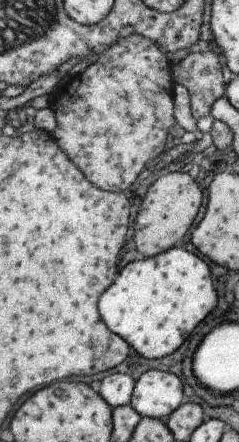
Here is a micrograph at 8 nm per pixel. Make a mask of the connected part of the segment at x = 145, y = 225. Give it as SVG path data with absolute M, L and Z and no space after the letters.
M171 171L156 178L142 198L140 208L136 214L134 224L133 240L136 252L143 257L154 257L174 247L179 240L187 234L187 230L193 224L193 218L199 212L203 194L197 183L185 172Z

